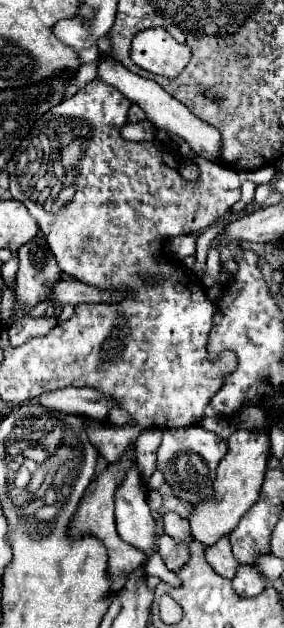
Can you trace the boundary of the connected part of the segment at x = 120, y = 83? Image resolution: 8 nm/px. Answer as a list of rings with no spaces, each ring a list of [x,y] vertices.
[[[105,59],[101,61],[99,65],[99,79],[105,81],[105,83],[111,83],[113,87],[117,87],[129,101],[137,103],[145,113],[147,113],[147,119],[161,131],[165,133],[171,133],[171,135],[177,135],[181,139],[185,139],[191,149],[199,155],[199,157],[205,157],[207,161],[219,161],[221,159],[221,135],[215,127],[207,125],[205,121],[201,121],[199,117],[195,117],[183,103],[179,103],[177,99],[173,99],[161,85],[157,85],[153,79],[145,79],[145,77],[139,77],[131,71],[127,71],[121,63],[115,63],[111,59]]]

